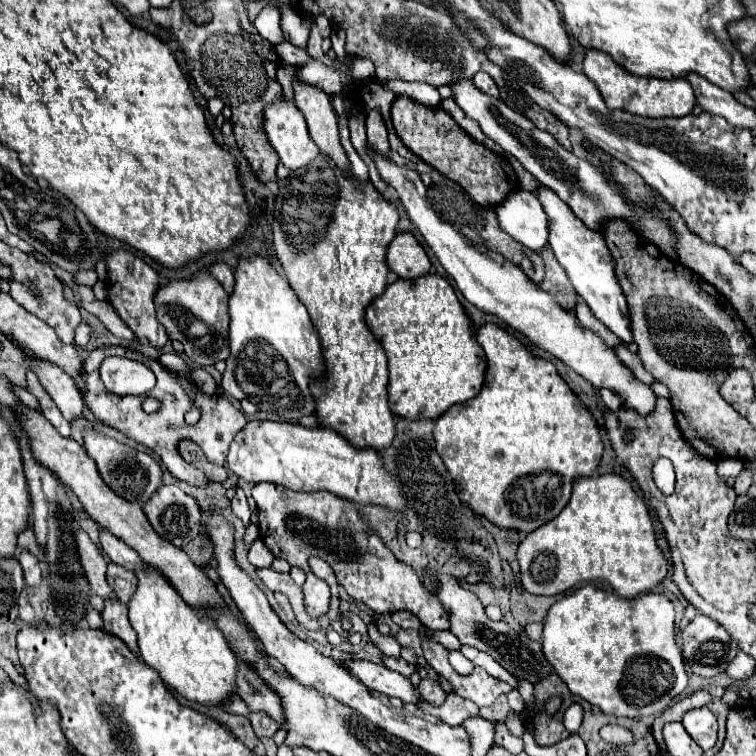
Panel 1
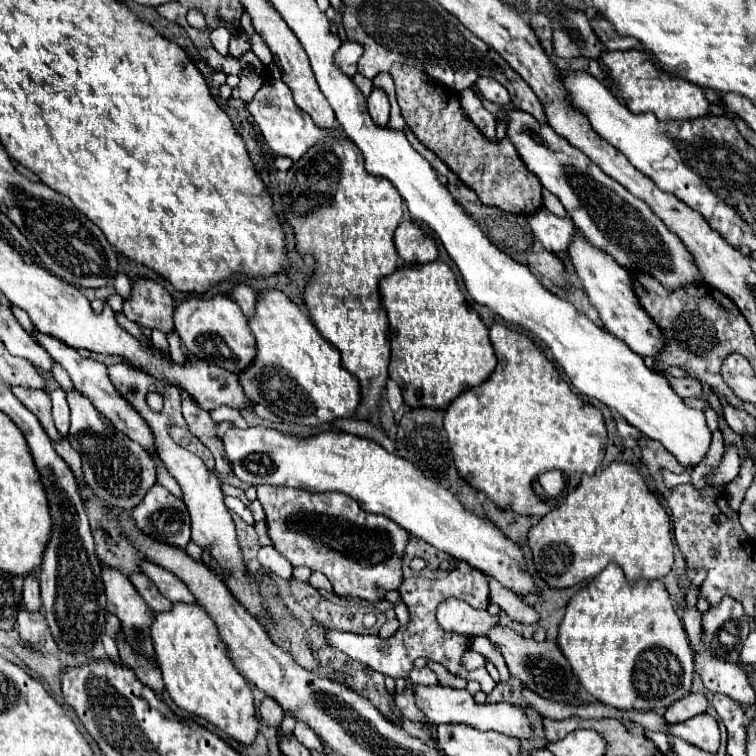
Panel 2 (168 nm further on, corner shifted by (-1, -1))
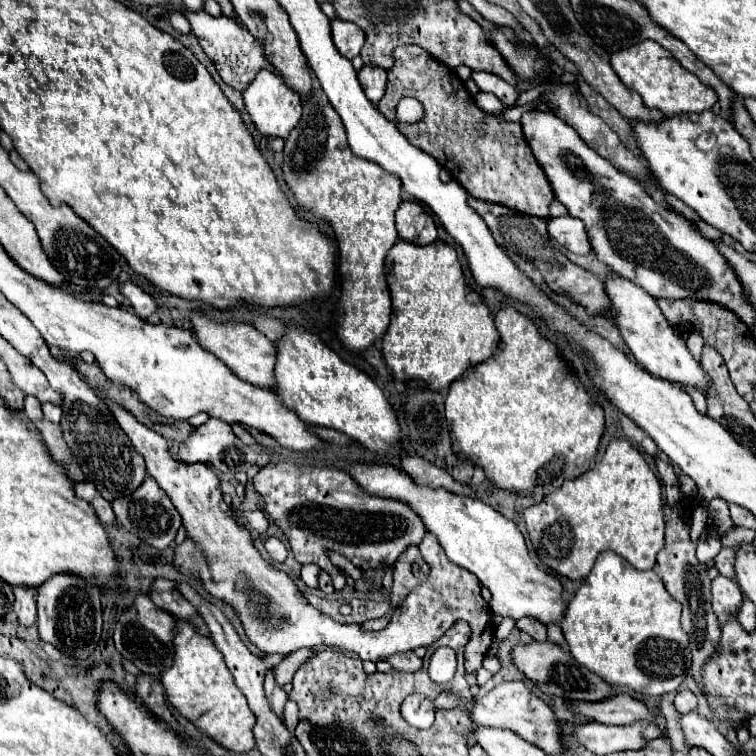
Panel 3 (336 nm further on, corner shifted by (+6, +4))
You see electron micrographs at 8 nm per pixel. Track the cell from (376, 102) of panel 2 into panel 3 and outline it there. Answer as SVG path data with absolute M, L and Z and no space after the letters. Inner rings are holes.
M362 66L358 72L358 80L362 84L362 90L366 98L376 104L386 92L386 72L382 68L372 68L372 66Z

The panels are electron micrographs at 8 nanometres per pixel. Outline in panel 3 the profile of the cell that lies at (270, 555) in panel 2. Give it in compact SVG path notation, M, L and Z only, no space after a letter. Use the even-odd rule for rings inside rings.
M270 536L270 538L266 538L264 546L266 546L266 550L268 550L268 554L270 554L270 558L272 558L274 562L284 562L284 560L286 560L288 552L286 552L286 546L282 544L282 540Z

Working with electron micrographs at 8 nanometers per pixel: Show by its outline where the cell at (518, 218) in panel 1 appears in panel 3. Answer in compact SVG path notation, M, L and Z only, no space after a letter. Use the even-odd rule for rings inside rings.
M562 216L562 218L548 218L548 236L550 240L558 242L566 250L574 254L588 254L590 252L590 240L586 236L584 222L574 216Z

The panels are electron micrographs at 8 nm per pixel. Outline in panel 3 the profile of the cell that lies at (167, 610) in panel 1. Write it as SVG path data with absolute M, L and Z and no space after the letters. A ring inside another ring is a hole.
M176 620L172 644L174 664L160 676L168 702L224 748L232 752L246 752L254 748L252 728L256 716L244 700L240 688L236 688L220 650L212 644L212 638L202 636L188 620Z

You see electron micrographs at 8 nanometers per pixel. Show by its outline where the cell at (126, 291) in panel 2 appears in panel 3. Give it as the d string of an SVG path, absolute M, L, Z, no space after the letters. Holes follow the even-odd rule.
M120 282L120 294L130 302L134 312L140 318L148 318L152 312L156 312L156 302L152 300L150 294L146 294L142 288L138 288L132 282Z

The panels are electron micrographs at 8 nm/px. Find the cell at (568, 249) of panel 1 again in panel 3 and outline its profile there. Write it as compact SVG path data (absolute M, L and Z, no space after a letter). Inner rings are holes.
M616 272L606 276L604 286L606 286L606 296L610 300L612 322L620 330L624 344L630 348L630 352L638 360L638 364L642 368L646 368L648 372L652 372L654 376L660 376L668 382L690 384L690 386L696 386L702 392L706 392L708 376L704 374L700 364L688 352L682 336L678 336L678 332L668 324L664 314L660 312L656 298L652 298L646 290L642 290L640 286L632 284L630 280L622 278Z

